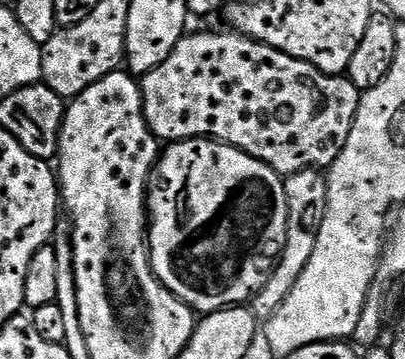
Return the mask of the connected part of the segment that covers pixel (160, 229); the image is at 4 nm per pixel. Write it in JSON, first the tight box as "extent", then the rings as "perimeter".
{"extent":[147,140,287,314],"perimeter":[[[177,140],[168,143],[162,149],[159,160],[155,163],[155,170],[151,174],[151,183],[147,190],[147,215],[149,227],[147,229],[147,250],[151,254],[151,268],[155,276],[181,302],[185,302],[196,313],[206,314],[216,312],[222,308],[246,305],[269,282],[273,270],[279,265],[281,254],[285,250],[287,241],[287,207],[285,206],[284,177],[275,173],[265,162],[245,154],[220,140]]]}

